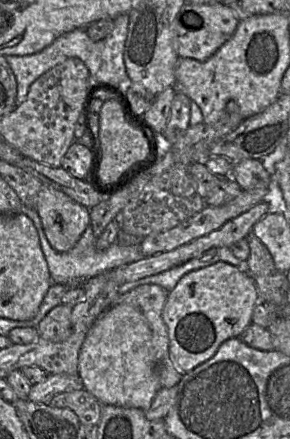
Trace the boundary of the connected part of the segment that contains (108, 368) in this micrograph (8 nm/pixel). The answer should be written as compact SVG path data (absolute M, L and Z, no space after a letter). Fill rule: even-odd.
M129 304L112 305L88 330L78 356L84 389L101 405L148 410L162 388L157 372L152 331L140 310Z

